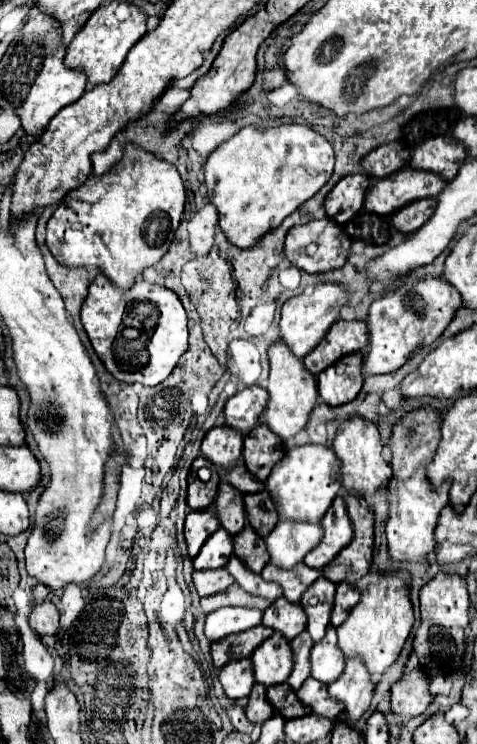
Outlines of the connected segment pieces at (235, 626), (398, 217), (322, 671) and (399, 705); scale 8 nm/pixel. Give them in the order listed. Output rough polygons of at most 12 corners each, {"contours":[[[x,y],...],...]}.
{"contours":[[[214,610],[206,616],[204,634],[218,642],[260,626],[260,610]],[[436,198],[416,200],[392,216],[392,226],[412,234],[432,216]],[[336,628],[312,646],[310,676],[336,682],[346,662],[336,650]],[[420,670],[392,686],[398,726],[420,716],[432,702],[430,680]]]}

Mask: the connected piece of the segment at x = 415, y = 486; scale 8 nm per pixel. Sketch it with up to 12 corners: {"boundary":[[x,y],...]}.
{"boundary":[[408,412],[390,442],[386,522],[392,560],[422,562],[448,490],[428,490],[424,466],[440,416]]}

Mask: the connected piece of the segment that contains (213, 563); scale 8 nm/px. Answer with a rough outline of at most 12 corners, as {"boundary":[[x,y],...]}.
{"boundary":[[218,528],[194,558],[196,570],[224,568],[232,538]]}

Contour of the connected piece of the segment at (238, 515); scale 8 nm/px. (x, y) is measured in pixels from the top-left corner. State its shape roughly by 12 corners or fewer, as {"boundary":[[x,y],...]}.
{"boundary":[[220,484],[214,510],[220,526],[236,536],[246,524],[244,494]]}

